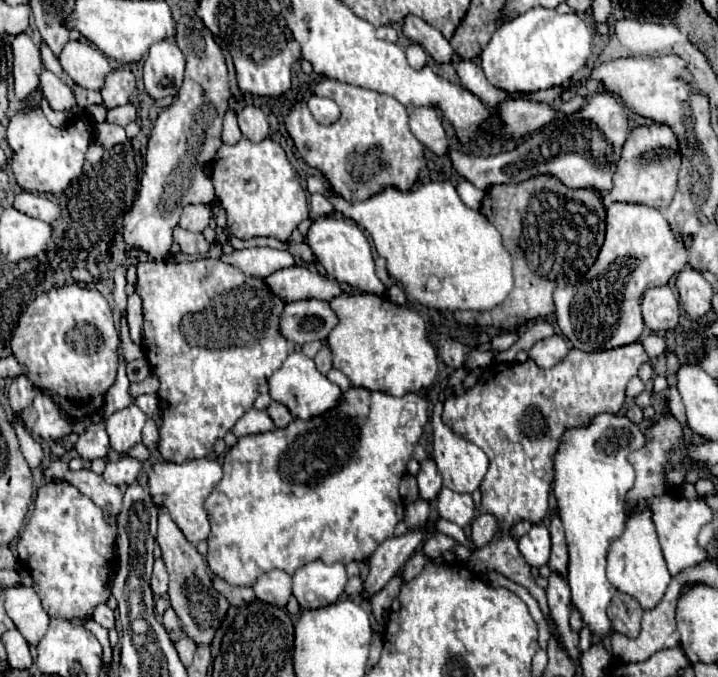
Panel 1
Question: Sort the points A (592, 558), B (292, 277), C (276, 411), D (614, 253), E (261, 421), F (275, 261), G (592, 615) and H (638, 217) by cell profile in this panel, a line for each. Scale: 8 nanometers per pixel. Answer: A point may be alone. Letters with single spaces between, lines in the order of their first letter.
A G
B
C
D H
E
F

